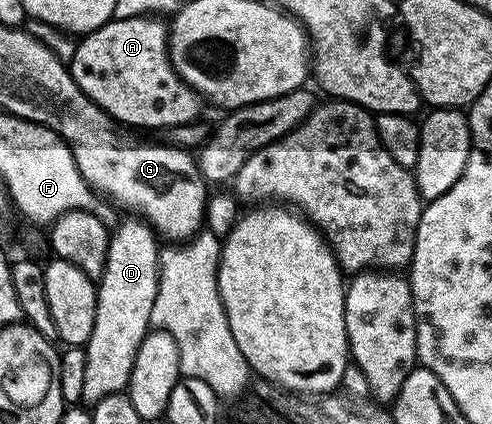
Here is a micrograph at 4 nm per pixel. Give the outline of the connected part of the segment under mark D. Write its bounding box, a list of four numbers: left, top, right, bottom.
[81,220,159,403]

